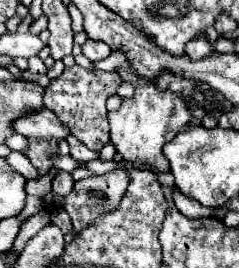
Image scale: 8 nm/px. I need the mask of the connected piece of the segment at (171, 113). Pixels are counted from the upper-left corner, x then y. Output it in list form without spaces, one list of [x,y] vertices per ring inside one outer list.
[[[155,85],[137,87],[131,99],[123,99],[119,111],[109,113],[111,143],[125,161],[149,165],[159,173],[165,173],[169,171],[169,161],[165,159],[161,149],[167,141],[171,141],[177,133],[181,133],[189,121],[191,113],[187,111],[183,97],[179,97],[177,93],[161,93],[155,89]]]

